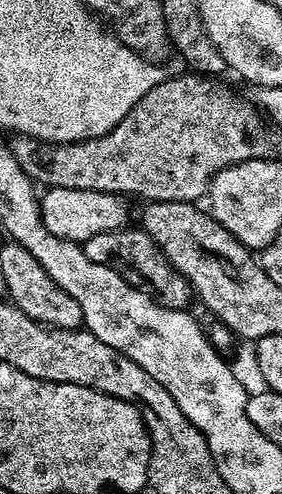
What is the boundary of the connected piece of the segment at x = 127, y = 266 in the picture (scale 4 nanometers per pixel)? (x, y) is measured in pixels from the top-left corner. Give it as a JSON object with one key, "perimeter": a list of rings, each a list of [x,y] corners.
{"perimeter":[[[140,227],[103,231],[103,235],[94,235],[93,238],[84,241],[83,248],[87,259],[95,259],[95,263],[111,267],[116,273],[123,275],[127,283],[142,289],[163,307],[185,309],[194,300],[195,294],[189,280],[165,258],[161,248],[151,239],[151,235],[147,235]]]}

